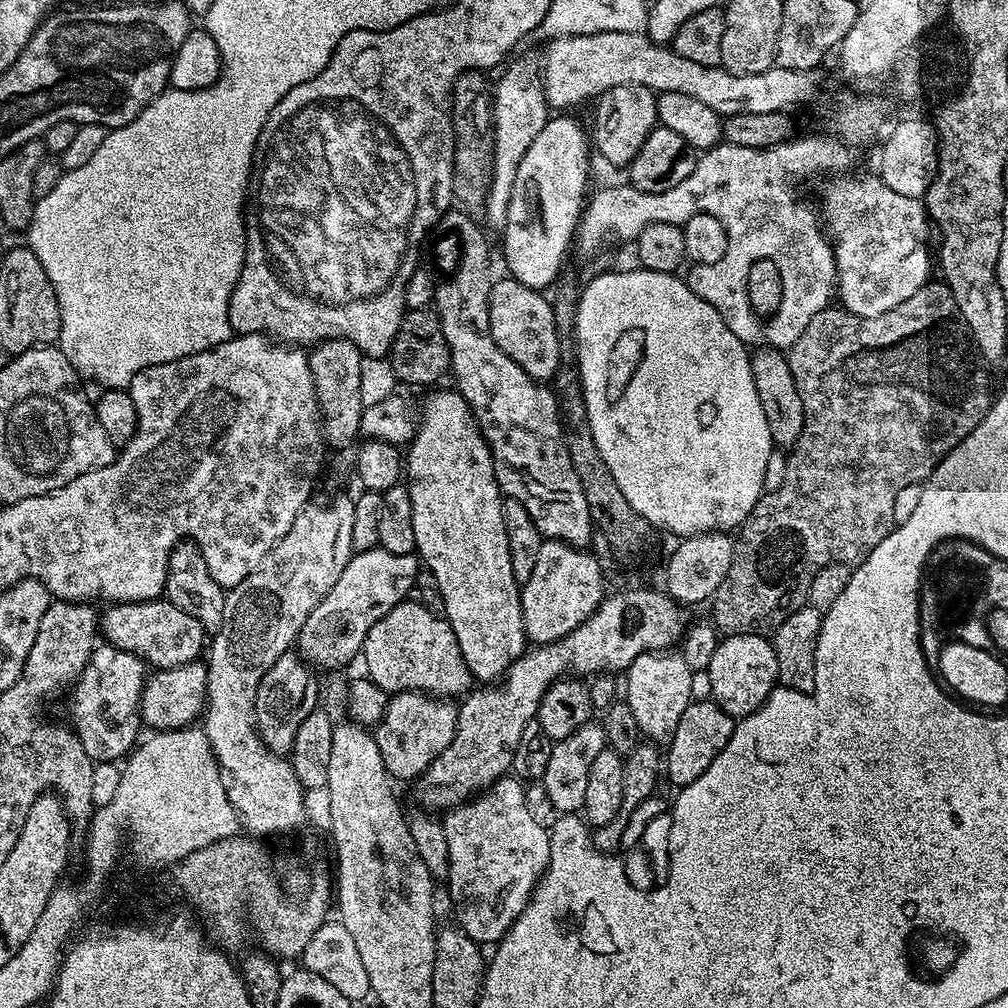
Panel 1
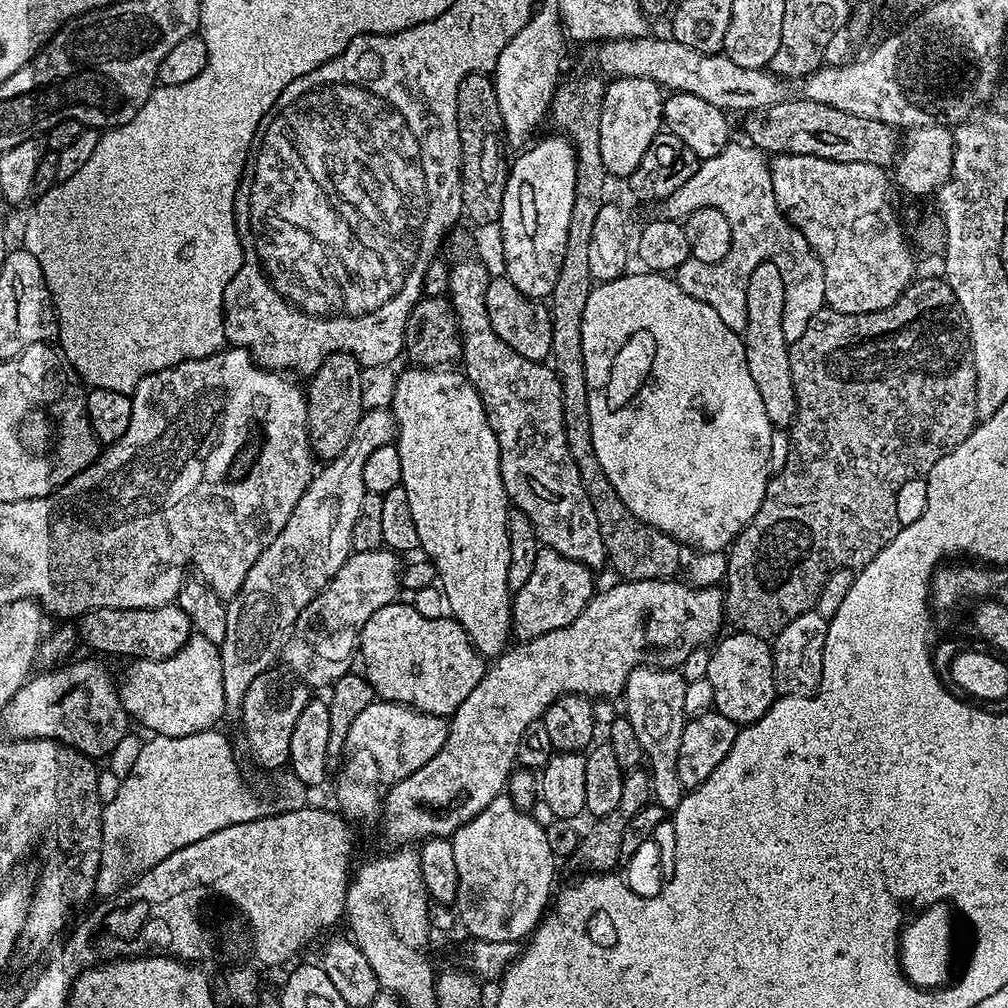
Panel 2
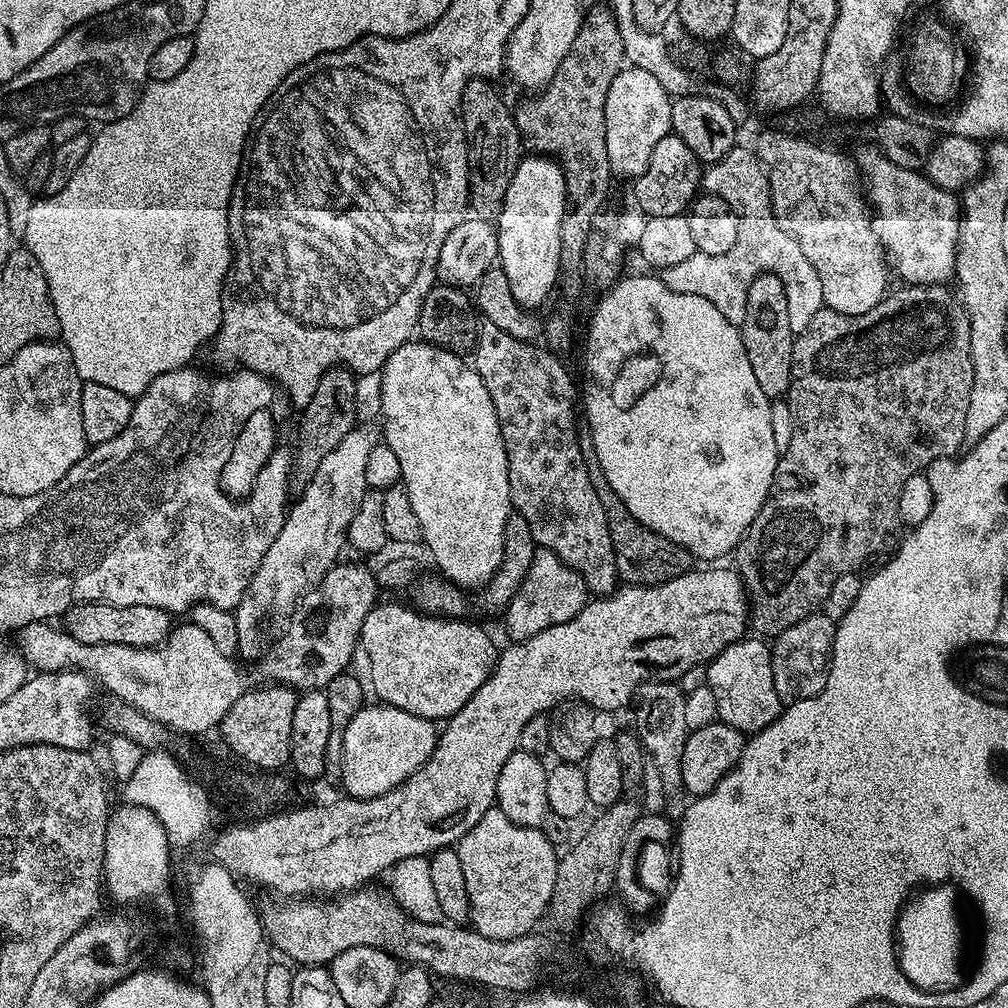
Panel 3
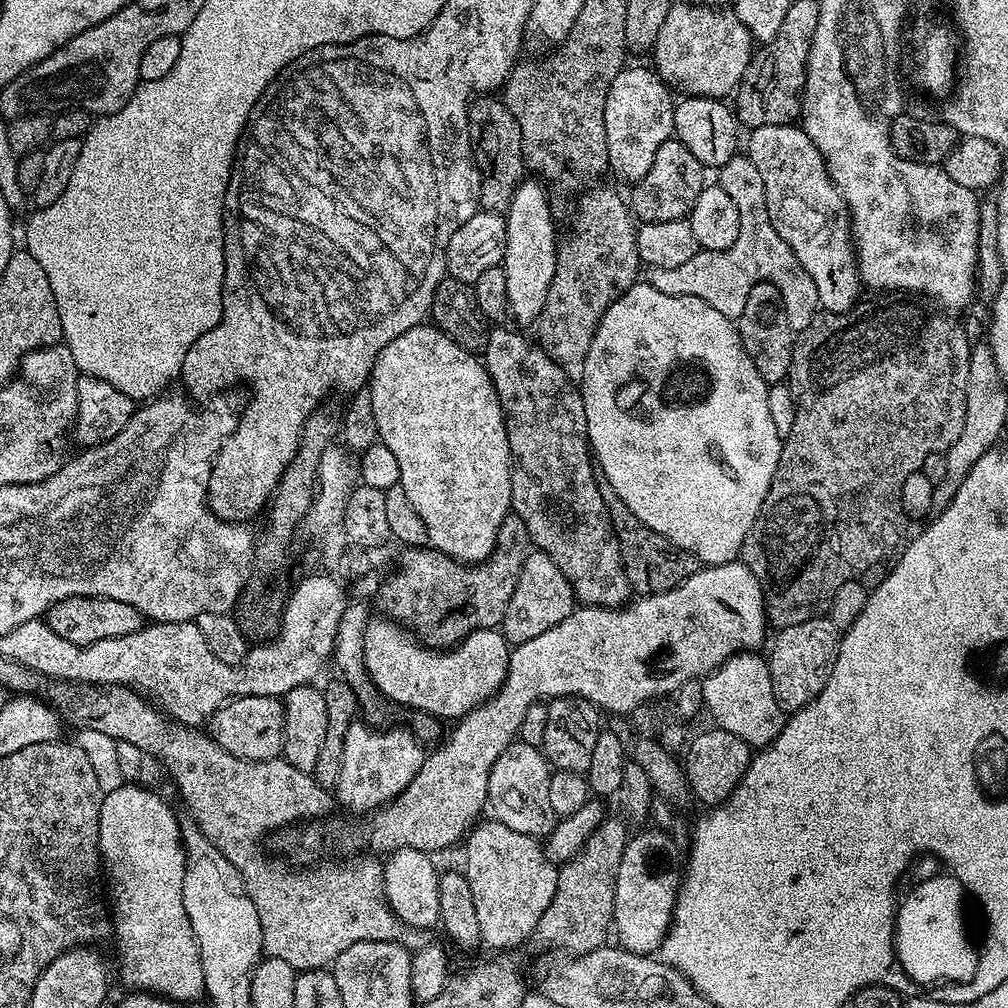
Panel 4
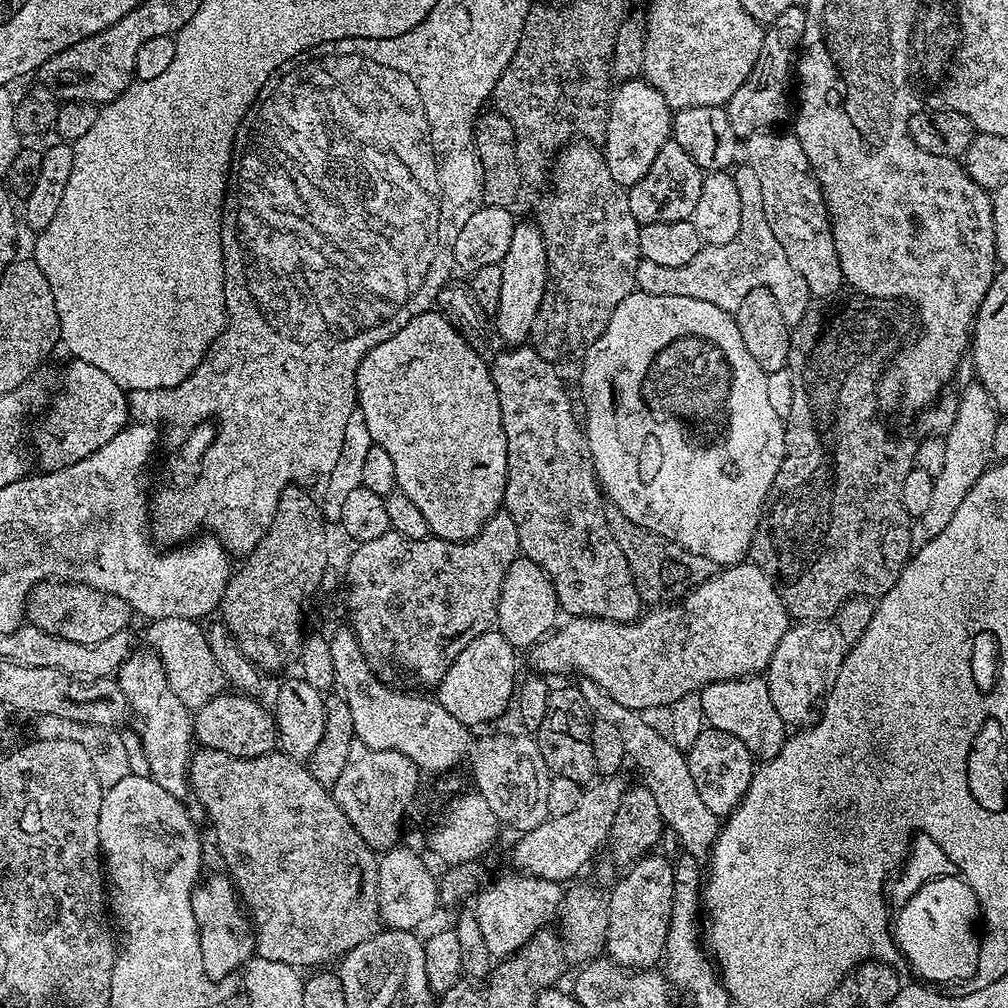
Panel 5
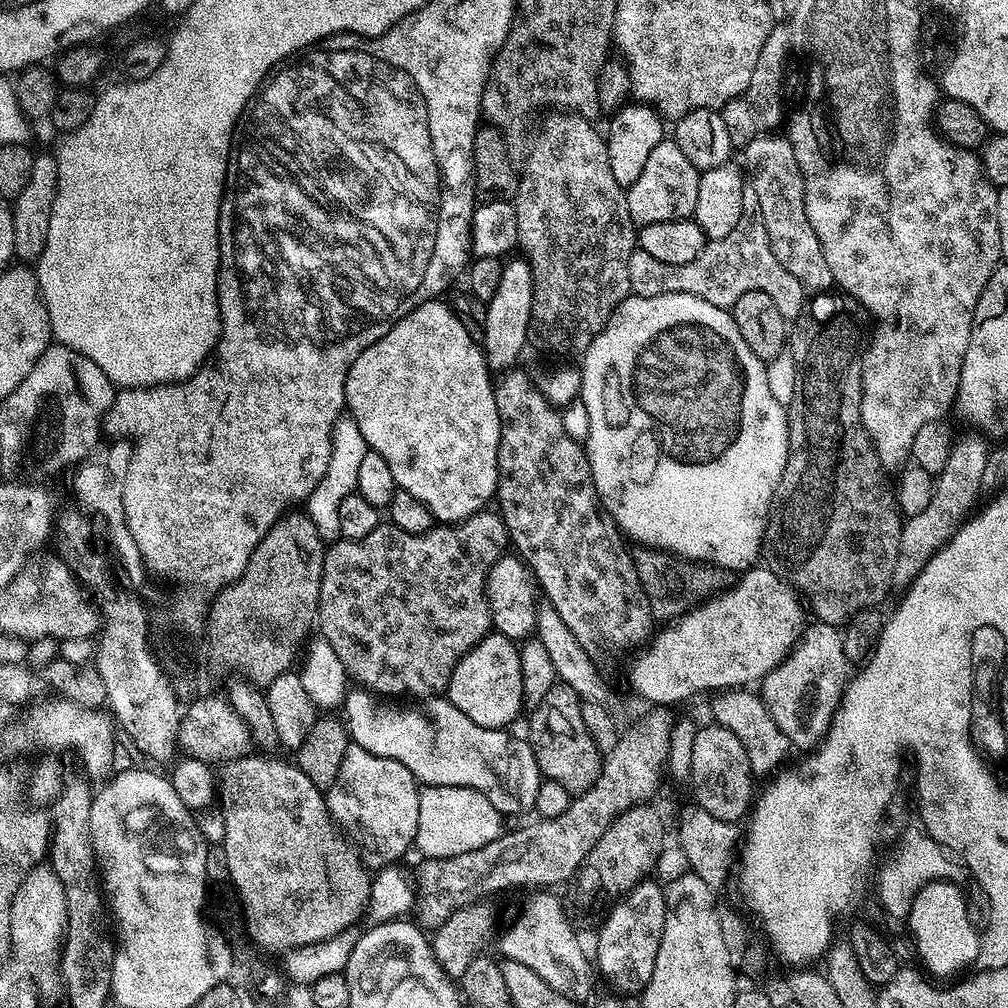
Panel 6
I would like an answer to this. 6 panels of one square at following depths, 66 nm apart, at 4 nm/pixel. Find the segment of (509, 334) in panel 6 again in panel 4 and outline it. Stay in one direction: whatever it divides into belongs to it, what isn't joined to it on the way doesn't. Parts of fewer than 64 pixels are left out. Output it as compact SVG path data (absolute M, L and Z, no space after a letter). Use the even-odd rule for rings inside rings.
M525 179L516 187L506 213L506 254L502 267L506 274L508 316L528 326L535 325L542 314L542 306L546 306L546 294L550 294L550 282L556 269L558 235L556 224L552 221L552 208L548 205L547 191L549 189L539 179Z

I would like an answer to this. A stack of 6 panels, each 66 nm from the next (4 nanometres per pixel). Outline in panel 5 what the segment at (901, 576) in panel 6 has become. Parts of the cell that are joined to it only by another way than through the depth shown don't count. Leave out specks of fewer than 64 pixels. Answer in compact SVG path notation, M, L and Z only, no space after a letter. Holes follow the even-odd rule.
M978 382L971 383L965 386L964 393L959 393L956 417L943 437L946 459L942 461L942 466L934 474L931 501L926 511L913 519L913 545L919 546L930 542L938 538L942 530L946 530L950 518L954 518L954 513L958 511L958 506L962 506L962 498L966 498L974 482L978 482L978 478L982 478L984 471L993 463L993 439L998 413L988 391Z

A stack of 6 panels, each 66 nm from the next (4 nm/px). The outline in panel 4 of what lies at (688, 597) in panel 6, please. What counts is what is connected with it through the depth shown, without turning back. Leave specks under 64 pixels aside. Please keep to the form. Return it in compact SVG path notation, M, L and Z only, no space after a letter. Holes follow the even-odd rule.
M597 471L596 481L598 482L598 494L602 494L602 502L606 502L612 529L618 538L622 566L626 570L628 585L632 587L633 593L640 596L651 596L654 592L665 592L686 582L686 578L690 578L690 574L694 574L697 570L696 557L691 556L686 550L674 546L674 542L662 538L662 534L650 530L650 526L646 526L641 520L634 518L630 506L626 506L626 502L622 502L622 498L618 498L618 494L614 494L614 486L610 486L610 482L606 482L606 474Z

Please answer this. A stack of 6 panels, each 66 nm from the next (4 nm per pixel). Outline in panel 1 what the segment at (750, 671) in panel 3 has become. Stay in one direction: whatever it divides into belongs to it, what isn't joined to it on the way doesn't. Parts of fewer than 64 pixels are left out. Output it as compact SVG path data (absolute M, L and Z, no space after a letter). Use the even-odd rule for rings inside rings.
M754 634L724 636L717 643L706 673L711 699L734 718L757 712L768 701L768 695L777 687L779 678L775 643L767 636Z

